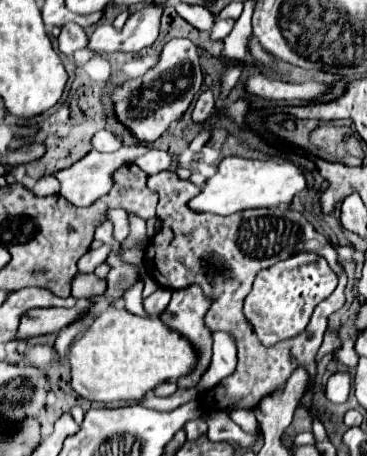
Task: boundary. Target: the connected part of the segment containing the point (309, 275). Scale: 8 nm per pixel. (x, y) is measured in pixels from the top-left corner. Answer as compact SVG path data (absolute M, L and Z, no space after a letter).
M299 253L257 273L253 289L245 299L245 317L263 345L275 345L305 331L313 309L333 293L337 283L338 277L333 275L323 257L315 253Z

